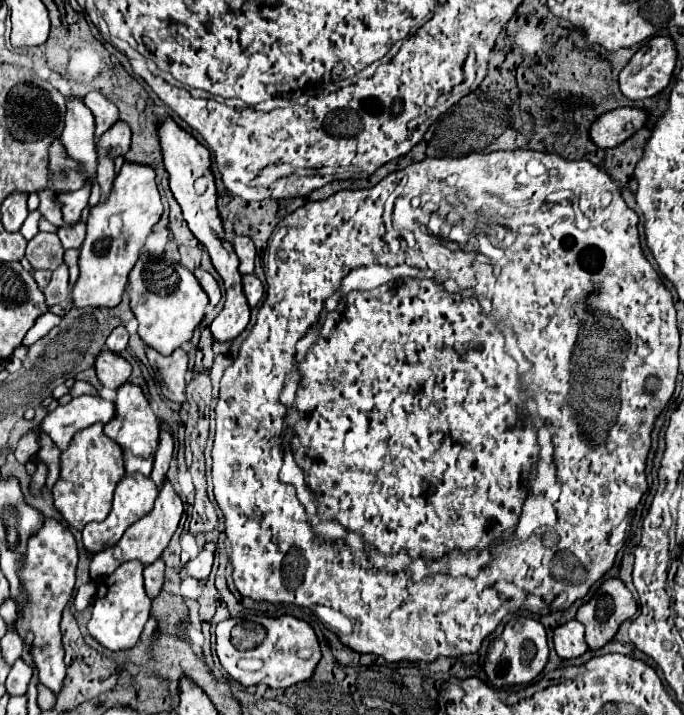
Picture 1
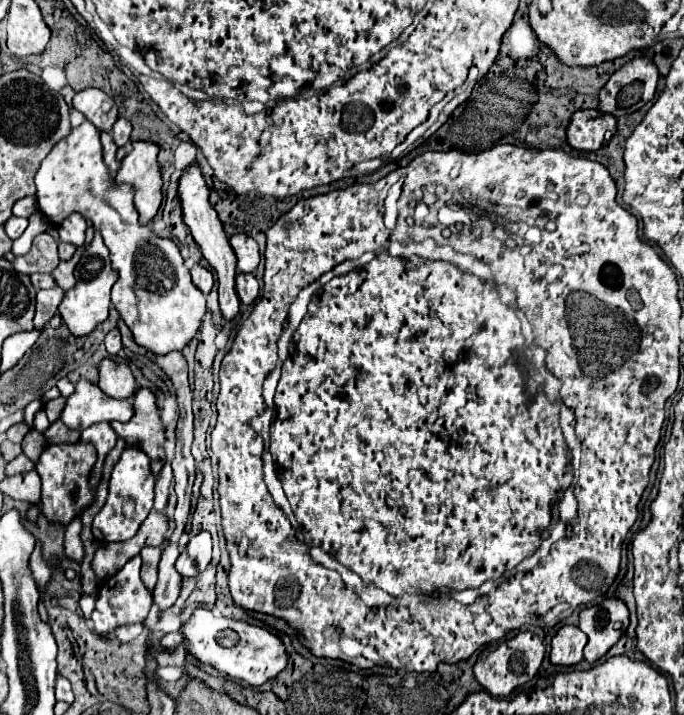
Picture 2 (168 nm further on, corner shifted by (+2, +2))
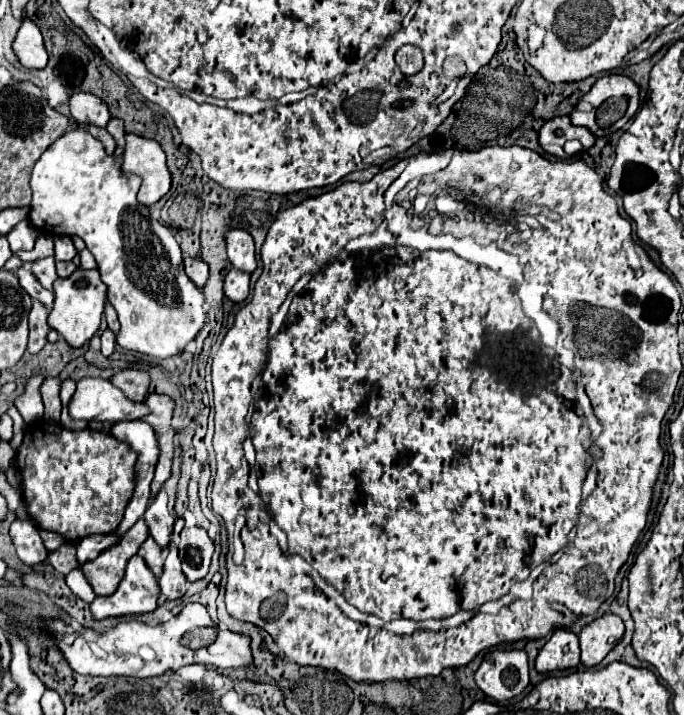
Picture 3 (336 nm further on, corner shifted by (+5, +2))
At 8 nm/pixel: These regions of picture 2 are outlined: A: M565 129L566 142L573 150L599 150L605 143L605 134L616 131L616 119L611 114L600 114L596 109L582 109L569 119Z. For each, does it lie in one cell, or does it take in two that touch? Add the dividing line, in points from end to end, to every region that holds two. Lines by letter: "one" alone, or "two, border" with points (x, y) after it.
A: one

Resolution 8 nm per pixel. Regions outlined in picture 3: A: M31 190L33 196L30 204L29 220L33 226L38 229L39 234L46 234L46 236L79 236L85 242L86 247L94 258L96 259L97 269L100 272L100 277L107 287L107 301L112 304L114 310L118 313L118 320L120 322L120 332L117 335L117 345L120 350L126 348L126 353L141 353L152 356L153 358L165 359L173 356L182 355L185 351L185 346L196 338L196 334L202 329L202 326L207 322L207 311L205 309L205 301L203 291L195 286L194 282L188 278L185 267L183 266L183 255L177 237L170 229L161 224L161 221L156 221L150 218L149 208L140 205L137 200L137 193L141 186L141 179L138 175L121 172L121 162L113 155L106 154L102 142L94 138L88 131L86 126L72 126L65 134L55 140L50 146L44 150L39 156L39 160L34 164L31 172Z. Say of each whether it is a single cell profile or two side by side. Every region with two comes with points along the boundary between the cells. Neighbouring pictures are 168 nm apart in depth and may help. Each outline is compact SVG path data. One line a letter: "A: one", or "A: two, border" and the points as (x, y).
A: one

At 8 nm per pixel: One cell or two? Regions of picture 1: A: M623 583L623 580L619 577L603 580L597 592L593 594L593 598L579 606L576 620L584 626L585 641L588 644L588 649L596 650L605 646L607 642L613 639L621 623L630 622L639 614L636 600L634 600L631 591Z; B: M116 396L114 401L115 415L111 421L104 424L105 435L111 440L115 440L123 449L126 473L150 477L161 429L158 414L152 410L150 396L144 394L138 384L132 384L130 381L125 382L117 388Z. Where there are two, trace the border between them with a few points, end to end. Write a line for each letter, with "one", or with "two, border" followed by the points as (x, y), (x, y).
A: one
B: one

